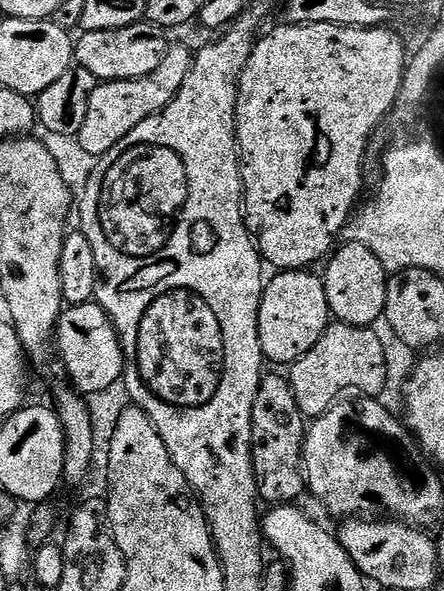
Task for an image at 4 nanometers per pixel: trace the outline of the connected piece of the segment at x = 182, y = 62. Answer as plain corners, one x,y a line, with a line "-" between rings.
173,43
169,47
166,58
162,58
162,66
154,70
146,78
137,80
109,80
97,83
94,94
90,94
90,106
86,110
86,122
82,122
79,139
83,149
94,157
105,156
138,122
150,118
156,112
169,104
182,90
182,82
186,82
186,74
190,74
190,66
194,59
193,49
183,48
182,45

